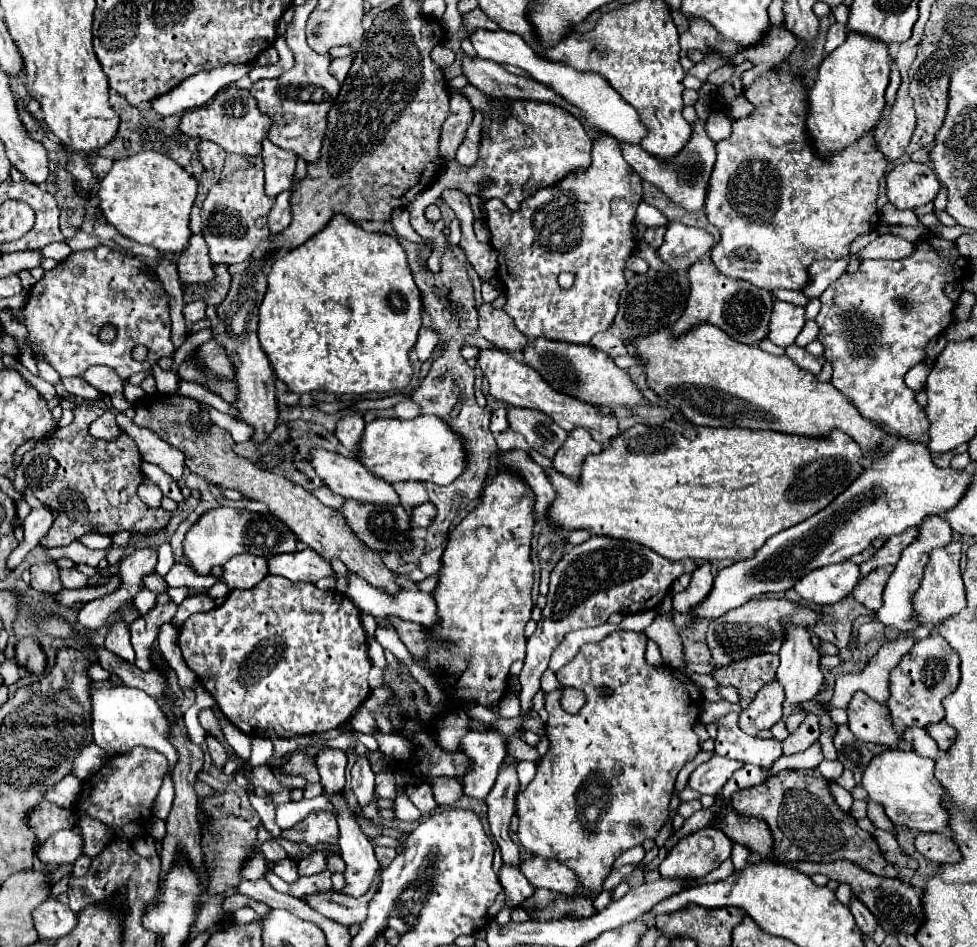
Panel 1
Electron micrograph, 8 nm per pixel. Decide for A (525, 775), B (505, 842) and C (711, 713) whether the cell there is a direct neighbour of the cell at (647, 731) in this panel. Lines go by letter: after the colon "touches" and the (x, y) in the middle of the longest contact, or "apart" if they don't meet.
A: touches (532, 778)
B: touches (515, 801)
C: touches (699, 711)

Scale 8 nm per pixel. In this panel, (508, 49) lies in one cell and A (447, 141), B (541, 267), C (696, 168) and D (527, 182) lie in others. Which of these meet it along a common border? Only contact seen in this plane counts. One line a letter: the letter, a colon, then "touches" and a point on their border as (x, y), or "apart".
A: apart
B: touches (611, 135)
C: touches (631, 144)
D: touches (583, 124)

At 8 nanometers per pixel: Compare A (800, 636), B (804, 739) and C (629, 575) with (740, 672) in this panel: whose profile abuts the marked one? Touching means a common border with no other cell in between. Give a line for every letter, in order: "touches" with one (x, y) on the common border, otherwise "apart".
A: touches (777, 665)
B: apart
C: apart

